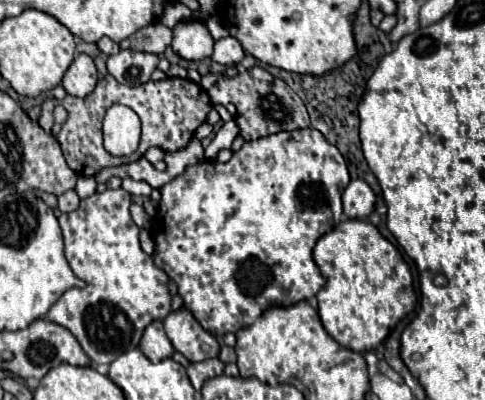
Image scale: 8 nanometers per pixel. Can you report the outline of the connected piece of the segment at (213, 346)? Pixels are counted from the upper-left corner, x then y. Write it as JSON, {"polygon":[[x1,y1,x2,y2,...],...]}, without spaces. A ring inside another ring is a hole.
{"polygon":[[185,307,169,313,163,319,163,325,173,347,189,361,205,361,219,355,219,341,205,331]]}

